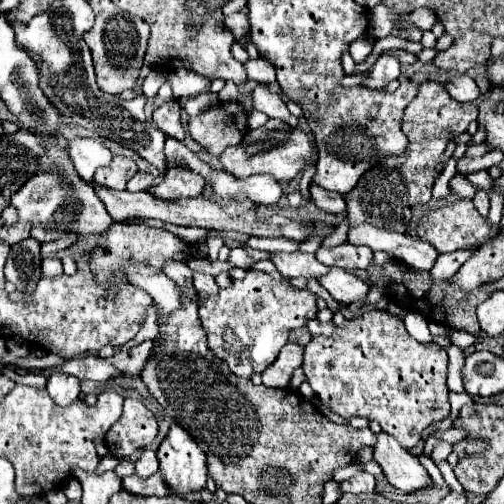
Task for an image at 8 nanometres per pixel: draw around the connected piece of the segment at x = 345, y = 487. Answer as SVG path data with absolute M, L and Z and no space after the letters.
M360 471L360 473L356 473L352 479L346 479L346 481L342 481L340 483L340 489L344 491L344 493L354 493L354 495L358 495L358 493L368 493L368 491L374 491L374 477L370 475L370 473L366 473L366 471Z

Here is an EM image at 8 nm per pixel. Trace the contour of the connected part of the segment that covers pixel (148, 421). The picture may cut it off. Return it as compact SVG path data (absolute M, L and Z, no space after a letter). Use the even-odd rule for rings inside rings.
M124 399L122 417L108 429L106 445L116 457L130 457L150 445L158 435L158 423L152 411L138 399Z

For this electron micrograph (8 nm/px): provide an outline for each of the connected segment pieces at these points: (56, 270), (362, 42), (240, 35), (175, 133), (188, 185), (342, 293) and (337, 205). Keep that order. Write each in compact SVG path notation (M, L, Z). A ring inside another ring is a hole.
M56 255L42 259L42 273L50 275L50 277L52 275L62 275L62 263L60 263L60 259Z
M358 39L350 45L350 55L356 63L362 63L366 61L366 57L372 53L372 45L374 45L374 39Z
M244 11L232 13L224 19L224 25L230 29L230 33L234 35L234 39L246 39L250 33L250 23L248 23L248 15Z
M176 99L166 101L164 105L160 105L160 107L154 111L152 119L154 119L156 127L158 127L160 131L164 131L168 137L174 137L174 139L178 139L178 141L184 139L186 131L184 131L182 123L180 123L180 105L178 105Z
M170 165L162 183L150 189L160 199L178 199L178 197L200 197L204 181L198 173L190 173L190 169L182 169L178 165Z
M330 267L324 277L318 277L318 283L338 301L338 303L354 303L366 297L370 287L358 279L356 275L342 271L338 267Z
M310 185L310 195L312 195L314 203L328 213L340 213L346 209L346 201L340 193L332 193L332 191L326 191L318 185Z

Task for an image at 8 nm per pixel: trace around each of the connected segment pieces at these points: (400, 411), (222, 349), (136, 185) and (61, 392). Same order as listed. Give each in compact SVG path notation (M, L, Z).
M370 311L356 319L346 319L346 323L340 325L330 337L312 337L304 349L302 369L314 393L326 401L336 415L344 419L366 417L370 421L378 421L382 431L390 433L404 449L418 445L418 441L422 441L424 429L450 415L446 351L440 345L422 345L412 339L404 329L402 319L392 317L388 311Z
M248 269L246 277L242 281L234 281L230 287L224 287L218 291L218 295L208 295L208 293L198 293L198 303L200 303L200 319L202 327L208 335L208 347L230 365L232 373L238 373L240 377L250 377L256 371L264 371L274 359L278 357L280 349L288 343L290 331L300 329L306 325L308 319L316 317L316 295L308 289L296 289L290 285L290 279L276 281L264 271Z
M138 171L138 173L128 181L126 189L128 189L128 191L144 191L144 189L148 189L148 187L152 185L152 181L154 181L154 175L152 175L152 173L142 173L142 171Z
M56 371L48 377L46 389L58 405L70 405L80 395L80 379L74 377L74 375Z

